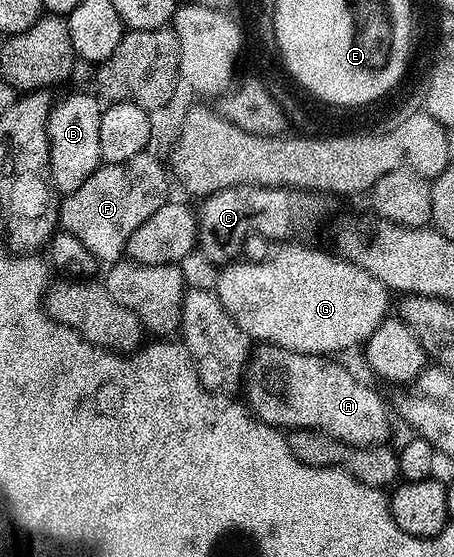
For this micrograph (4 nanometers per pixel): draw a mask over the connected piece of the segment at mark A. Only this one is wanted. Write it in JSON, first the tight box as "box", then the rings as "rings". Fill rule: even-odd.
{"box":[242,345,392,446],"rings":[[[257,345],[248,359],[242,394],[248,397],[247,409],[267,426],[321,430],[351,446],[382,446],[392,434],[392,422],[379,392],[322,354],[299,354],[281,346]]]}

